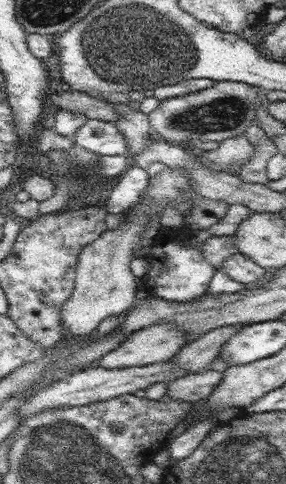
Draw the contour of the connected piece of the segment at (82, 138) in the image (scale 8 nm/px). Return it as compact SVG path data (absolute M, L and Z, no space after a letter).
M88 118L71 137L74 146L101 155L127 154L127 140L115 122Z

